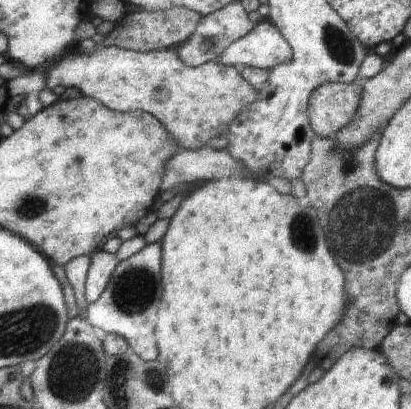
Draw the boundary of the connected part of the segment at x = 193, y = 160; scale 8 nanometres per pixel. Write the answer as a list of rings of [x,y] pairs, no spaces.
[[[204,145],[200,149],[178,151],[165,164],[165,173],[160,185],[161,193],[182,183],[224,179],[224,177],[256,177],[234,161],[225,149],[213,149]]]

